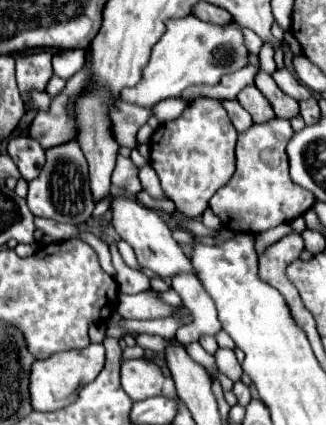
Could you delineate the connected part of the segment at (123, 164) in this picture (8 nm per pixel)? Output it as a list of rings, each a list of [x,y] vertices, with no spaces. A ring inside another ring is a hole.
[[[118,155],[118,163],[112,173],[112,185],[124,189],[128,195],[136,195],[142,191],[140,179],[138,179],[138,167],[128,157]]]

